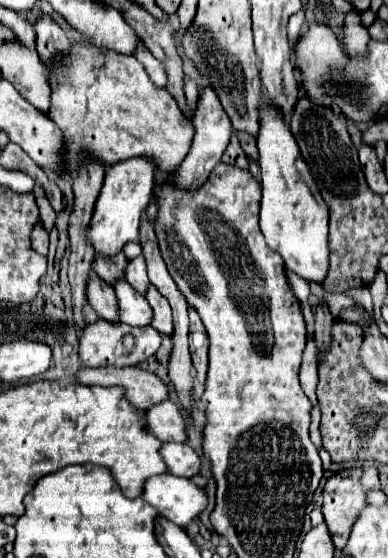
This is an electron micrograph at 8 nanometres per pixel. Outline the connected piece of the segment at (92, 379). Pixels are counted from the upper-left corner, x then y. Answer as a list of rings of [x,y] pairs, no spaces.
[[[80,368],[74,380],[84,386],[122,386],[124,398],[138,410],[168,398],[168,388],[162,380],[140,368]]]

